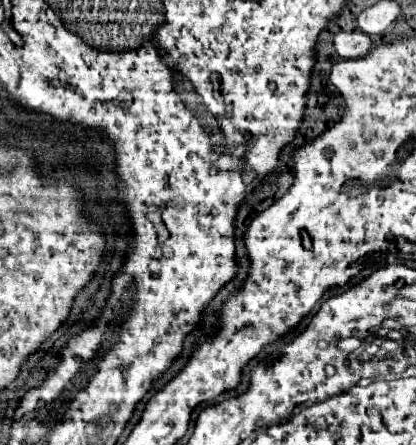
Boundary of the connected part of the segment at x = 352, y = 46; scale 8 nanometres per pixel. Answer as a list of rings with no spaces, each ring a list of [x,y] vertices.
[[[341,30],[337,37],[333,37],[333,43],[338,55],[343,59],[353,59],[367,55],[373,45],[370,37],[361,31],[346,32]]]

